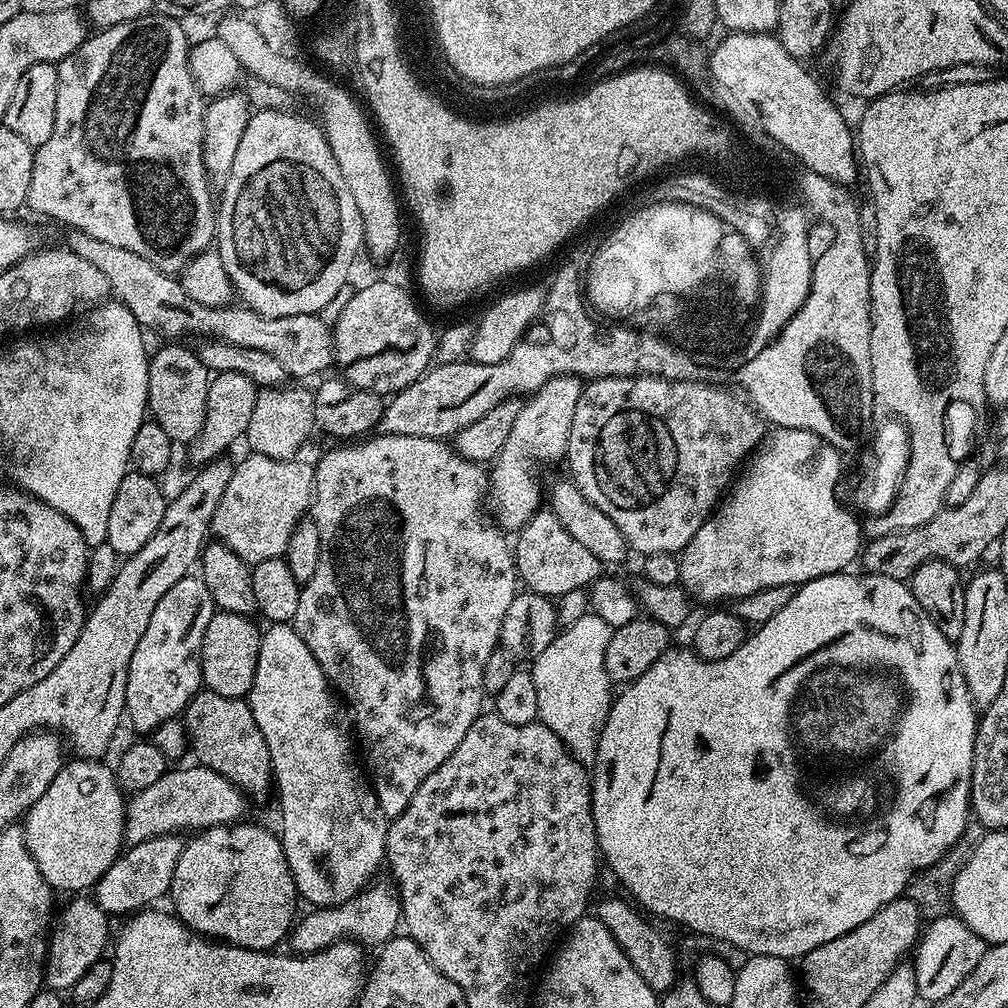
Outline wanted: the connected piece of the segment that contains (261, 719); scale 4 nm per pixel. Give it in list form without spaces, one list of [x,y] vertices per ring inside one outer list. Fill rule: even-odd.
[[[291,623],[272,624],[263,629],[258,666],[246,699],[258,730],[262,730],[262,738],[266,738],[266,750],[270,750],[274,788],[277,793],[280,791],[278,835],[299,899],[309,900],[316,908],[336,907],[354,899],[369,886],[380,864],[382,868],[385,863],[389,821],[378,806],[376,793],[358,759],[353,725],[324,677],[322,666],[310,654],[310,646],[302,642]]]

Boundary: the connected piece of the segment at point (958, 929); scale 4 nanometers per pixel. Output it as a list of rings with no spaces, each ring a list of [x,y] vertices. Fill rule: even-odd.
[[[949,914],[940,916],[932,925],[923,929],[922,935],[914,949],[914,967],[916,969],[916,995],[921,1001],[931,1002],[946,998],[946,994],[954,994],[954,989],[961,984],[982,962],[982,954],[986,951],[986,942],[970,926],[961,922],[959,916]]]

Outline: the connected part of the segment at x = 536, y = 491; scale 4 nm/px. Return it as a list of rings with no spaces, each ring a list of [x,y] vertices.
[[[555,376],[521,403],[514,430],[510,430],[506,446],[502,446],[490,468],[491,515],[501,529],[519,530],[534,513],[541,511],[540,464],[547,460],[552,464],[559,460],[561,463],[567,457],[570,422],[574,422],[574,409],[578,407],[581,387],[582,381],[578,376]]]

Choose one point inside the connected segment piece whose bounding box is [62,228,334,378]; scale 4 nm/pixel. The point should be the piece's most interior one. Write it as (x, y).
(302, 344)

